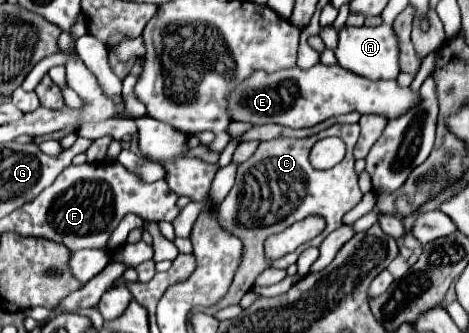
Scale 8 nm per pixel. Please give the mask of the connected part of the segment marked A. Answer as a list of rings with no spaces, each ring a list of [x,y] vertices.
[[[383,21],[379,27],[343,27],[339,31],[339,43],[335,49],[337,63],[361,77],[377,79],[395,79],[399,75],[399,47],[391,27],[393,21]]]

